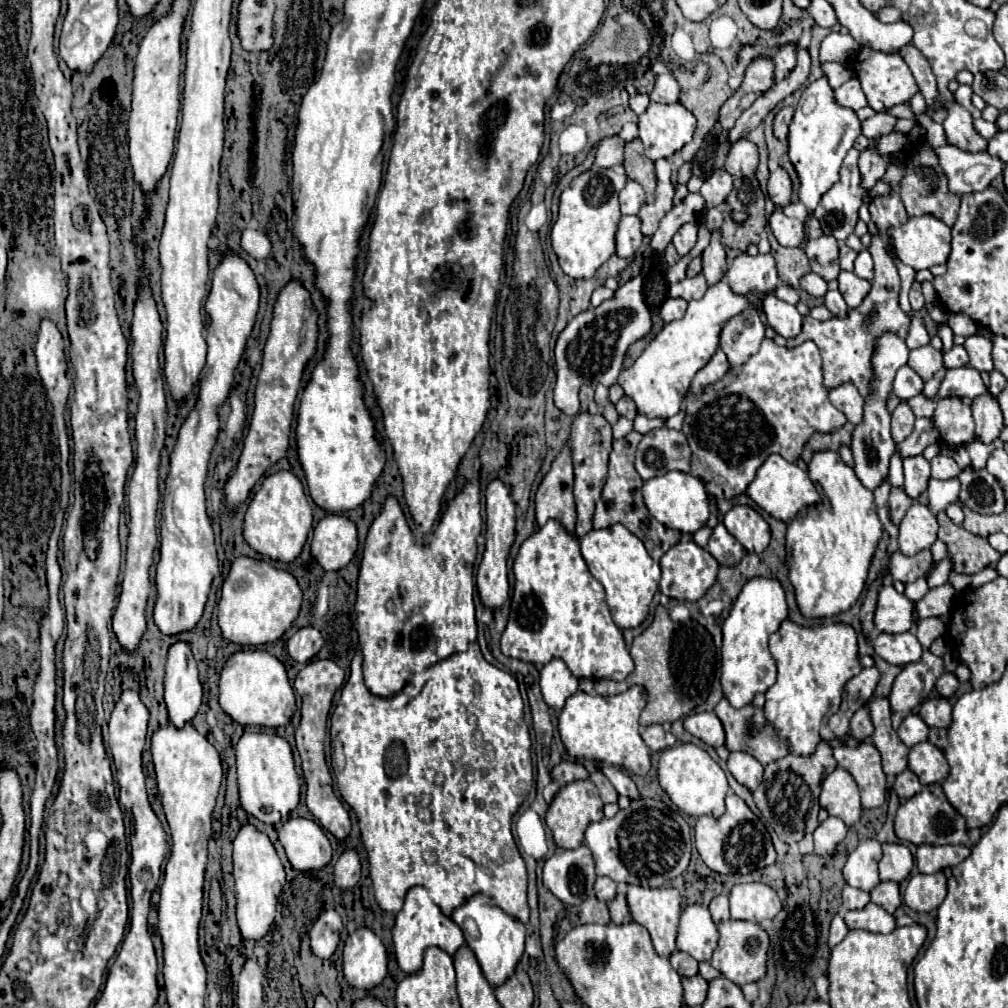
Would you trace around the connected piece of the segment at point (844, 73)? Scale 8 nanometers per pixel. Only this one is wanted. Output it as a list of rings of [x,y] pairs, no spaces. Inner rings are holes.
[[[822,63],[822,73],[824,73],[824,77],[828,77],[828,83],[834,89],[852,77],[850,69],[846,69],[842,63]]]

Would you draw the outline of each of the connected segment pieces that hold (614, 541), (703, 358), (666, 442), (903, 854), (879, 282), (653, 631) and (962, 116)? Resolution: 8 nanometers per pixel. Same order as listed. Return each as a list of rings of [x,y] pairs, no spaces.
[[[612,525],[608,529],[592,529],[580,539],[582,557],[596,581],[602,583],[606,591],[606,603],[610,607],[612,619],[620,629],[638,627],[652,603],[654,593],[658,591],[660,567],[644,549],[644,543],[632,535],[624,525]]]
[[[726,281],[708,287],[706,295],[688,303],[688,311],[680,321],[664,325],[664,329],[650,341],[632,367],[624,369],[618,377],[624,393],[636,403],[640,415],[668,419],[680,411],[682,399],[692,385],[694,375],[710,361],[718,349],[718,335],[726,319],[738,315],[746,307],[760,307],[752,297],[736,295]]]
[[[662,427],[646,433],[636,449],[636,471],[646,481],[666,471],[690,471],[690,447],[680,431]]]
[[[882,843],[882,859],[880,859],[880,879],[882,881],[904,881],[910,875],[914,865],[914,857],[910,849],[902,843]]]
[[[890,165],[884,179],[886,183],[892,185],[892,195],[890,197],[876,197],[870,203],[870,215],[872,221],[876,223],[876,227],[880,229],[880,237],[872,239],[872,245],[868,247],[868,251],[872,253],[874,259],[874,283],[870,293],[864,297],[864,301],[856,307],[850,309],[848,315],[844,319],[840,317],[832,317],[828,321],[816,321],[810,315],[804,317],[804,333],[796,339],[788,341],[788,349],[796,347],[802,341],[812,339],[820,353],[822,353],[822,373],[824,373],[824,387],[828,391],[836,389],[836,385],[844,385],[844,381],[852,381],[856,385],[856,389],[860,391],[860,395],[864,397],[864,393],[868,393],[868,381],[872,381],[872,349],[876,349],[876,341],[880,339],[880,335],[884,333],[896,333],[898,337],[906,337],[908,329],[910,329],[910,315],[904,313],[900,309],[898,297],[900,297],[900,277],[898,277],[898,269],[892,261],[892,257],[886,253],[886,245],[888,245],[888,227],[892,225],[902,225],[908,219],[908,213],[904,211],[904,205],[900,201],[900,179],[904,175],[904,167],[896,167]]]
[[[658,605],[652,625],[634,637],[630,655],[636,669],[624,681],[628,687],[642,685],[648,693],[648,705],[642,711],[640,725],[648,727],[652,723],[672,723],[686,717],[706,701],[710,685],[716,675],[716,647],[712,635],[696,621],[676,623],[668,617],[668,611]]]
[[[950,101],[946,109],[948,109],[948,117],[944,119],[944,129],[948,141],[970,153],[984,151],[988,143],[974,131],[970,113],[958,101]]]

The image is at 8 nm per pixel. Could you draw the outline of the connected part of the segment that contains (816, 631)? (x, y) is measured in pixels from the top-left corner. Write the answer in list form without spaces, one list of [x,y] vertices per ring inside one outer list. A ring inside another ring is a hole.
[[[786,619],[780,629],[770,635],[770,653],[778,667],[778,679],[766,691],[766,725],[788,743],[792,755],[808,757],[822,739],[820,729],[826,727],[830,715],[840,709],[844,685],[862,669],[858,663],[856,633],[844,623],[806,629]]]

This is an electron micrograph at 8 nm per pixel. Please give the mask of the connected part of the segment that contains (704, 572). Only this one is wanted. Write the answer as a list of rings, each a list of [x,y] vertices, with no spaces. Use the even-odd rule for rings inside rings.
[[[692,539],[680,541],[674,547],[670,547],[670,551],[662,555],[660,567],[662,567],[660,591],[678,601],[698,601],[714,585],[718,575],[716,559],[706,549],[696,545]]]

